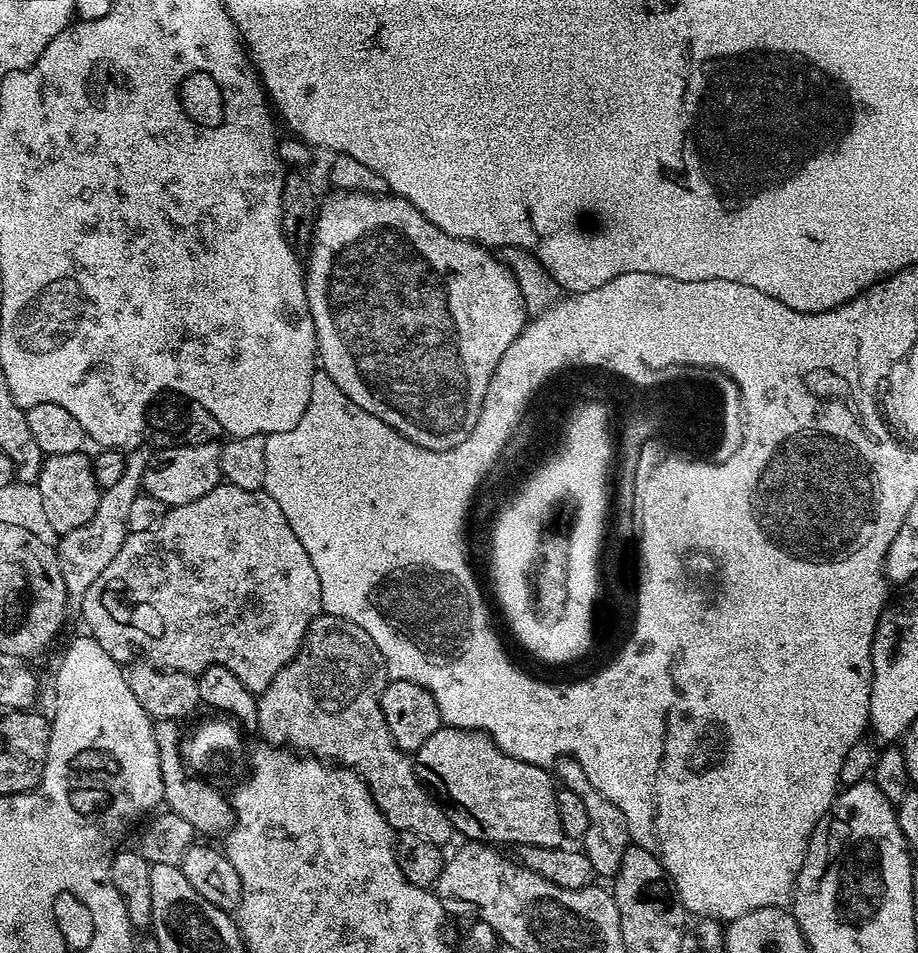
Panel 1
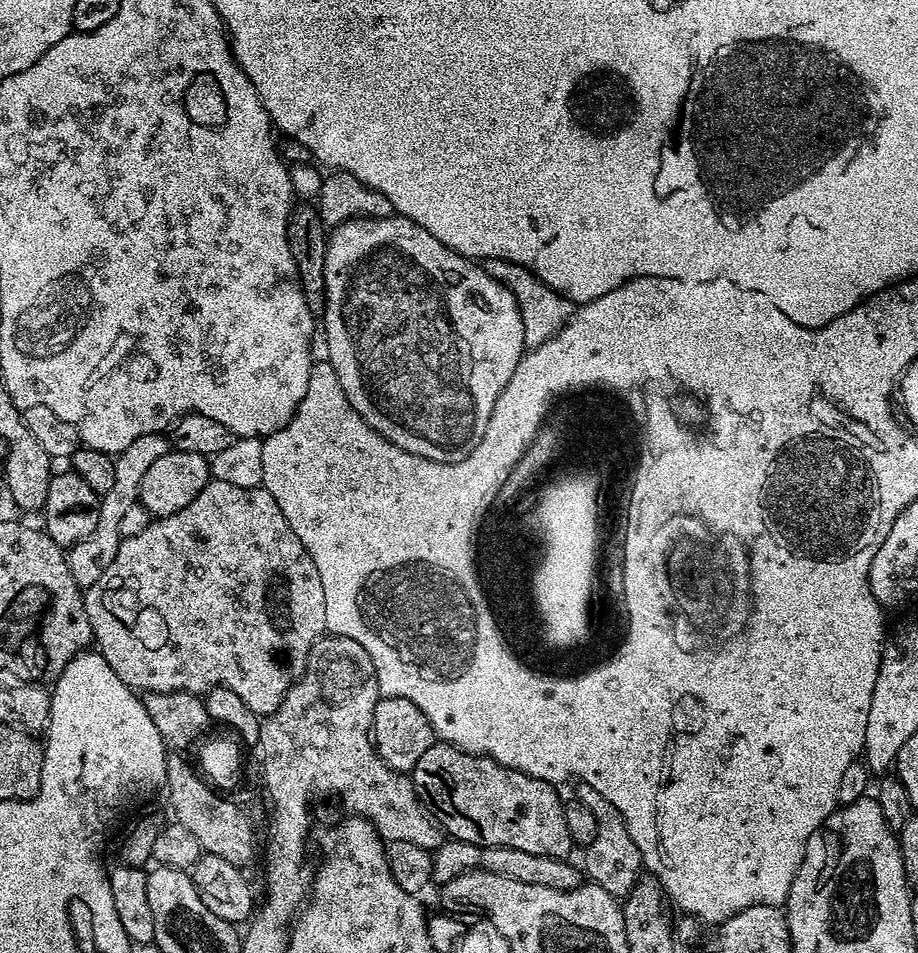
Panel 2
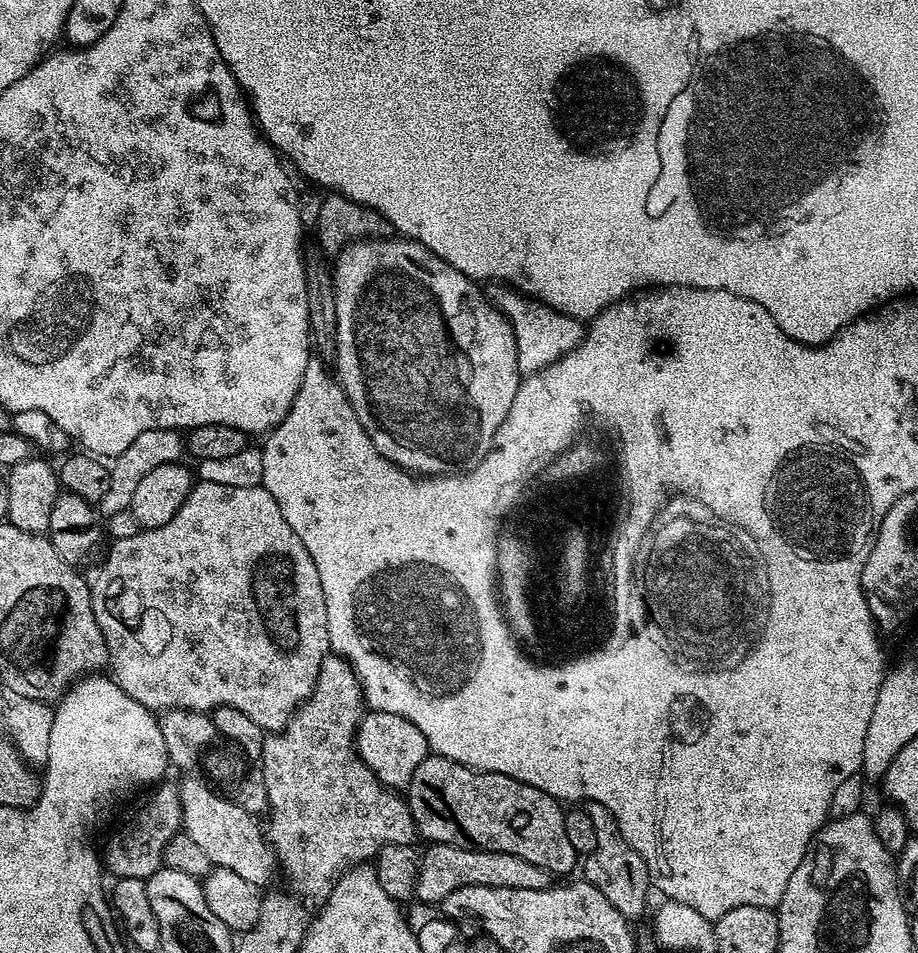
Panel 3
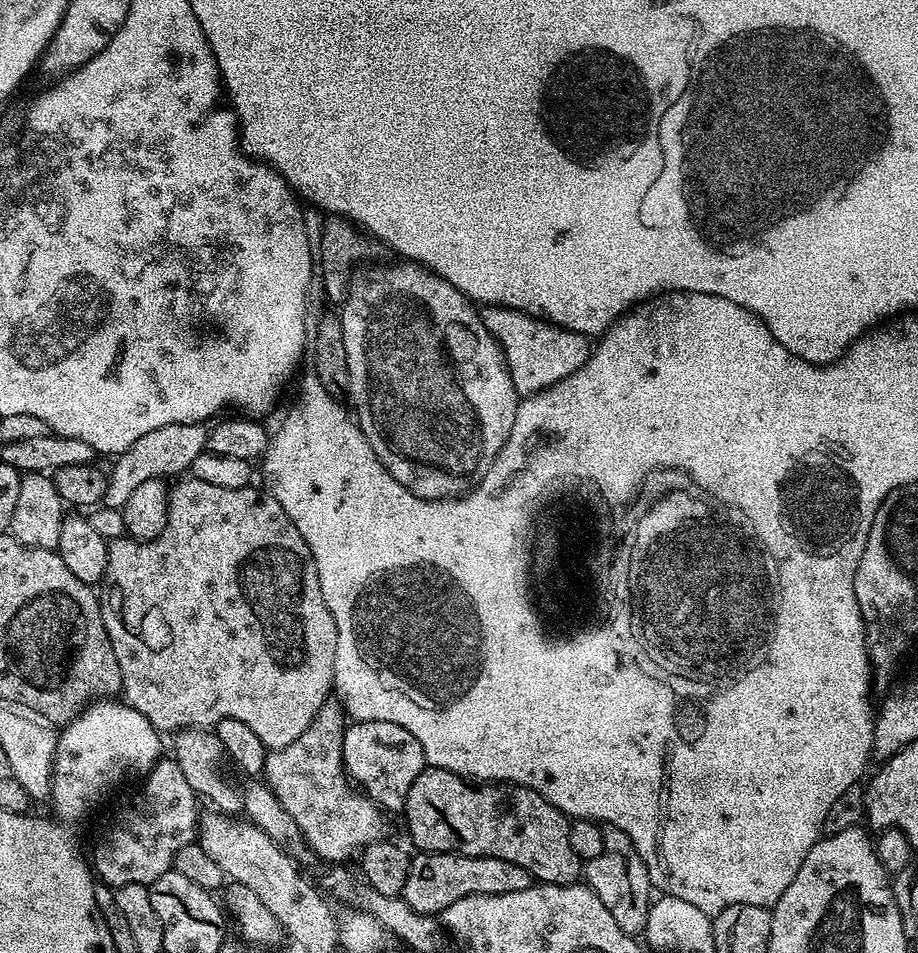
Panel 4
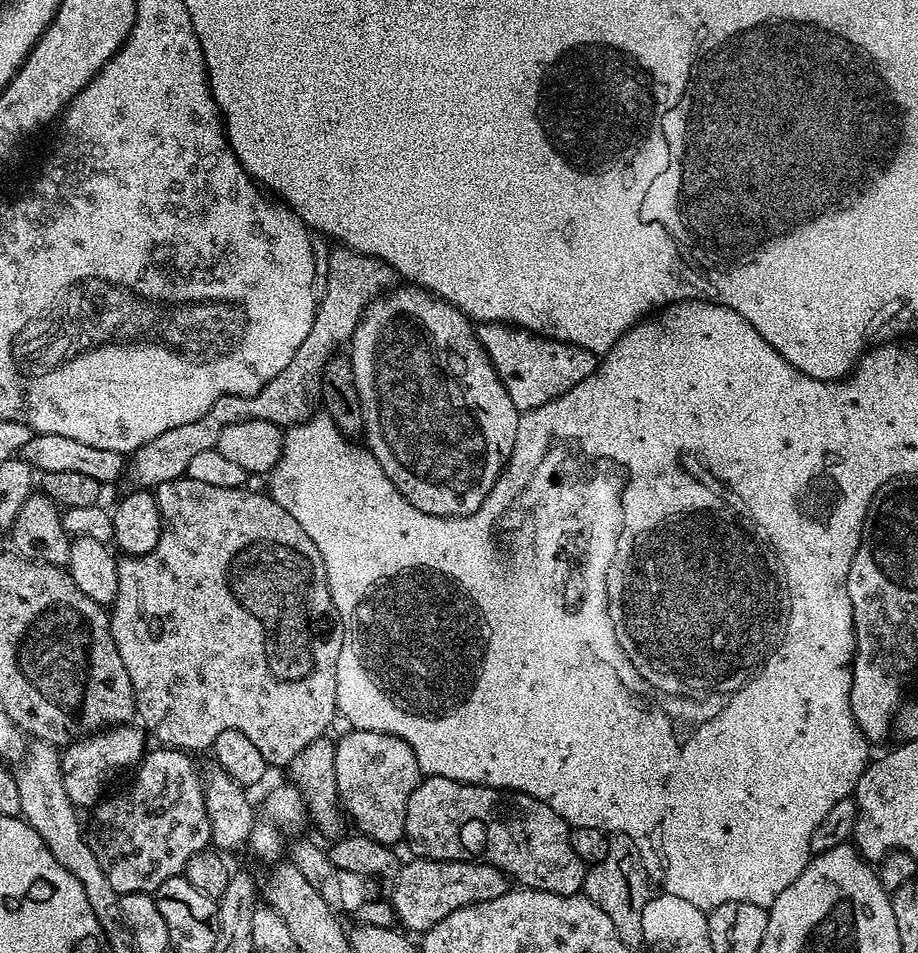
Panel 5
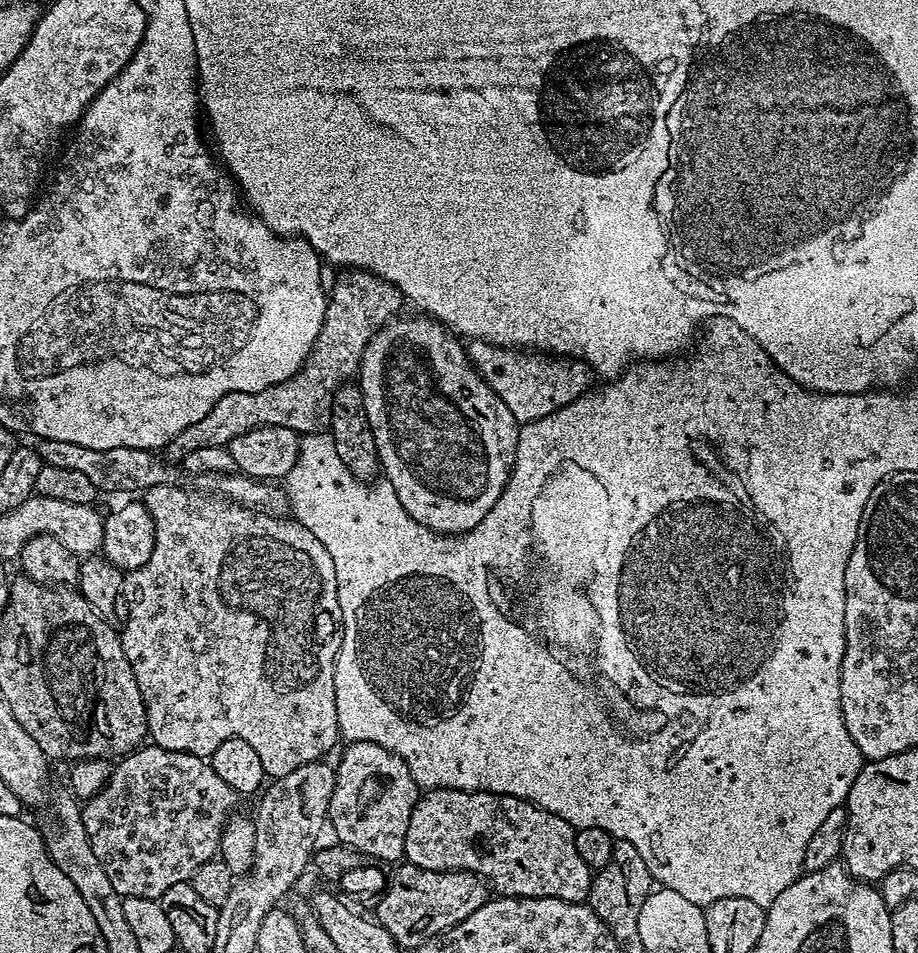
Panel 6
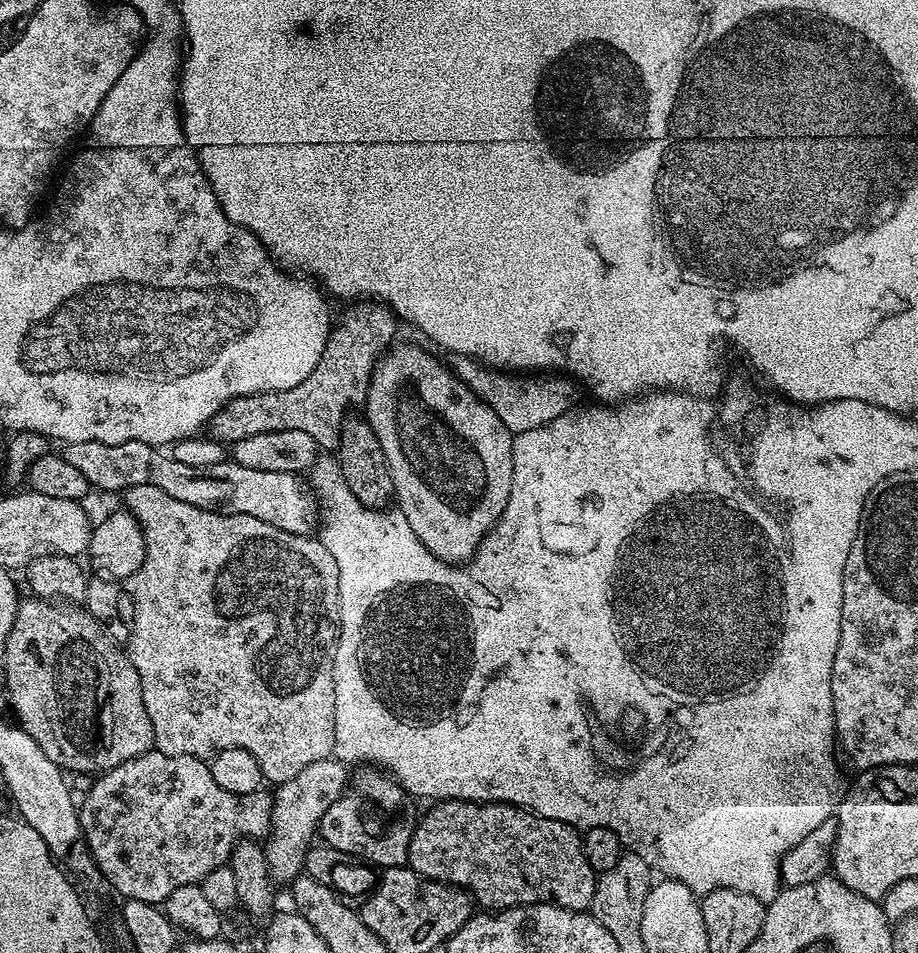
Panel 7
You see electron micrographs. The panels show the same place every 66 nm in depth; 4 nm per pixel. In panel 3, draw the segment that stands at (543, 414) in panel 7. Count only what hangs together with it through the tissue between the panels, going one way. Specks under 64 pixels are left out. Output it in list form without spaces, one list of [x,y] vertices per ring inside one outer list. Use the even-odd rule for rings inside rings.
[[[506,286],[500,287],[493,297],[493,305],[507,318],[515,336],[516,356],[519,370],[523,375],[535,375],[555,364],[563,356],[564,350],[571,350],[578,343],[578,335],[584,330],[583,323],[571,316],[546,306],[540,300],[524,295],[517,289]]]

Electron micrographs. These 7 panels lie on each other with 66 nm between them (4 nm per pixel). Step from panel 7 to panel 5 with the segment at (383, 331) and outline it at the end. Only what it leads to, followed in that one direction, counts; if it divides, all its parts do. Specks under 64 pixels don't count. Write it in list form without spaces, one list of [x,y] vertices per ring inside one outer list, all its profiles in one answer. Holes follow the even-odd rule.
[[[333,247],[328,256],[328,269],[322,272],[322,291],[318,296],[314,326],[310,326],[310,334],[306,334],[306,342],[298,346],[298,354],[290,358],[286,370],[262,390],[252,396],[223,396],[202,414],[202,418],[194,418],[194,422],[186,422],[186,426],[174,426],[174,430],[166,430],[166,434],[158,434],[158,438],[146,442],[136,452],[131,453],[126,464],[127,479],[132,479],[137,489],[144,490],[162,482],[179,480],[185,475],[197,454],[215,448],[222,430],[226,426],[234,426],[234,422],[247,420],[265,420],[281,426],[291,426],[306,422],[315,416],[321,407],[320,387],[322,386],[322,370],[326,362],[337,351],[339,344],[347,345],[358,322],[364,317],[372,301],[378,299],[397,283],[396,271],[384,260],[375,256],[363,256],[352,248]]]

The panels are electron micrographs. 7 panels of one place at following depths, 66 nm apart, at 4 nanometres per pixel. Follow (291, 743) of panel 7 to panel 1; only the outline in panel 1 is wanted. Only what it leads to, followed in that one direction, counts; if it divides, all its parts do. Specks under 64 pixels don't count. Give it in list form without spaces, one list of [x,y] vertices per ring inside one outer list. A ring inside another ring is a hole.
[[[221,482],[217,488],[210,490],[210,494],[202,494],[194,502],[186,502],[177,508],[168,508],[164,516],[154,526],[146,530],[129,532],[128,537],[122,542],[122,550],[114,554],[114,562],[94,578],[94,586],[86,590],[84,601],[78,606],[79,611],[84,611],[84,624],[87,635],[92,636],[114,658],[116,663],[124,666],[137,659],[136,652],[141,652],[143,659],[149,664],[165,669],[169,672],[190,672],[201,674],[213,664],[220,664],[230,670],[242,685],[249,691],[259,694],[274,682],[274,674],[282,670],[296,654],[306,630],[312,625],[314,617],[322,612],[322,586],[318,582],[318,570],[314,570],[314,562],[310,562],[310,554],[302,550],[302,542],[298,542],[298,534],[290,530],[290,522],[286,522],[286,514],[282,514],[278,502],[270,498],[270,494],[263,490],[242,490],[242,486],[234,486]]]

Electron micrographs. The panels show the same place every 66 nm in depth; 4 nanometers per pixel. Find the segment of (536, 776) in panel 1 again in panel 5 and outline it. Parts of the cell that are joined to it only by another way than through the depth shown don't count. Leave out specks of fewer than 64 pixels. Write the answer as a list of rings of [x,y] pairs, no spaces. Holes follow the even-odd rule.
[[[424,776],[420,785],[410,794],[410,802],[406,806],[406,826],[404,827],[406,844],[413,848],[417,857],[425,860],[478,860],[482,864],[489,864],[502,870],[509,878],[514,878],[515,883],[521,888],[533,888],[559,896],[575,896],[584,887],[584,873],[586,865],[578,854],[574,854],[574,846],[570,846],[570,825],[561,816],[554,814],[546,802],[528,796],[525,792],[509,792],[507,788],[488,788],[484,784],[464,784],[461,780],[451,780],[441,776]]]

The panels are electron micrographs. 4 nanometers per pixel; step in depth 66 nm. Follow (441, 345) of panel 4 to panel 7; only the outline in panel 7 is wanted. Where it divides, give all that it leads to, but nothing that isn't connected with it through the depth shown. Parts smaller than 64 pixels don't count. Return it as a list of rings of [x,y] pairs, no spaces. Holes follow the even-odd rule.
[[[398,344],[389,347],[377,360],[362,412],[374,434],[378,434],[394,482],[394,500],[400,503],[399,511],[404,513],[410,530],[439,560],[459,566],[471,560],[502,510],[506,510],[512,485],[514,434],[490,405],[470,394],[445,361],[443,364],[416,344]]]

